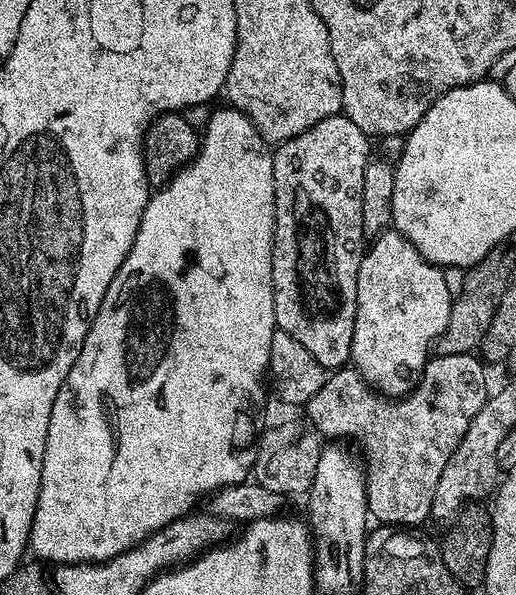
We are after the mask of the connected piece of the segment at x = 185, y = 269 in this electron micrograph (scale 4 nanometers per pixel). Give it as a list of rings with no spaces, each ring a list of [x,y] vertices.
[[[223,105],[214,116],[206,123],[206,132],[200,135],[201,143],[198,154],[187,165],[182,166],[169,177],[165,185],[159,186],[151,194],[148,205],[144,209],[144,217],[140,221],[140,229],[136,229],[136,241],[132,241],[132,249],[128,257],[124,257],[124,265],[112,277],[112,285],[108,285],[108,293],[104,293],[104,301],[100,301],[100,309],[88,329],[88,337],[84,337],[84,345],[80,349],[80,357],[76,357],[76,365],[68,373],[64,385],[60,385],[60,393],[56,393],[56,401],[52,401],[52,417],[48,421],[48,441],[44,445],[44,469],[40,473],[40,497],[36,501],[36,513],[32,517],[32,529],[30,530],[31,552],[39,555],[37,558],[56,559],[55,561],[101,561],[117,557],[122,551],[130,550],[150,535],[156,533],[164,526],[168,526],[174,519],[187,516],[195,510],[198,498],[209,496],[211,493],[221,490],[222,487],[236,486],[238,483],[247,482],[254,470],[254,455],[257,453],[257,444],[260,434],[258,418],[262,415],[262,406],[266,403],[266,387],[262,384],[262,378],[266,379],[270,366],[269,354],[272,350],[272,335],[276,330],[274,321],[274,286],[272,285],[272,249],[274,248],[274,156],[271,144],[262,138],[262,134],[252,125],[252,121],[244,113],[240,113],[235,107]]]

